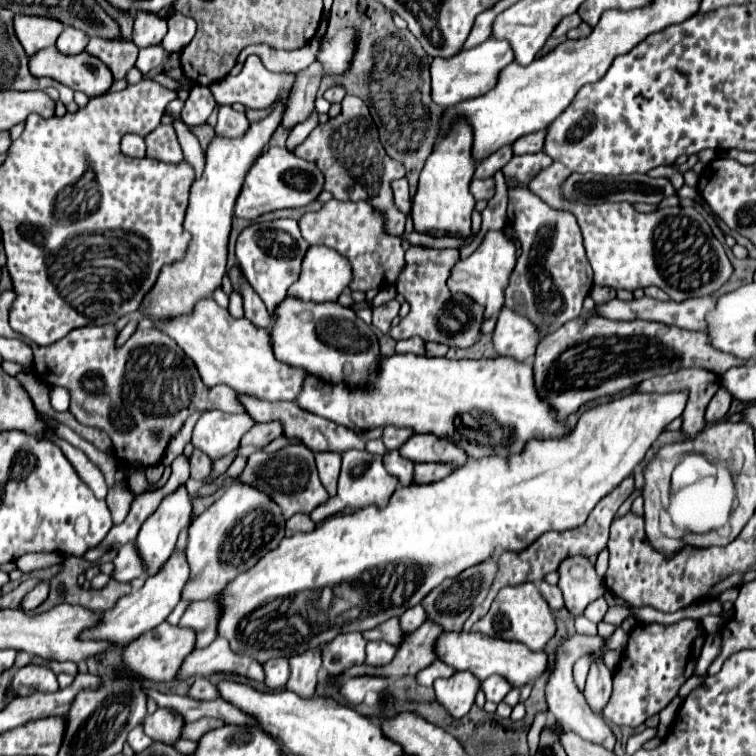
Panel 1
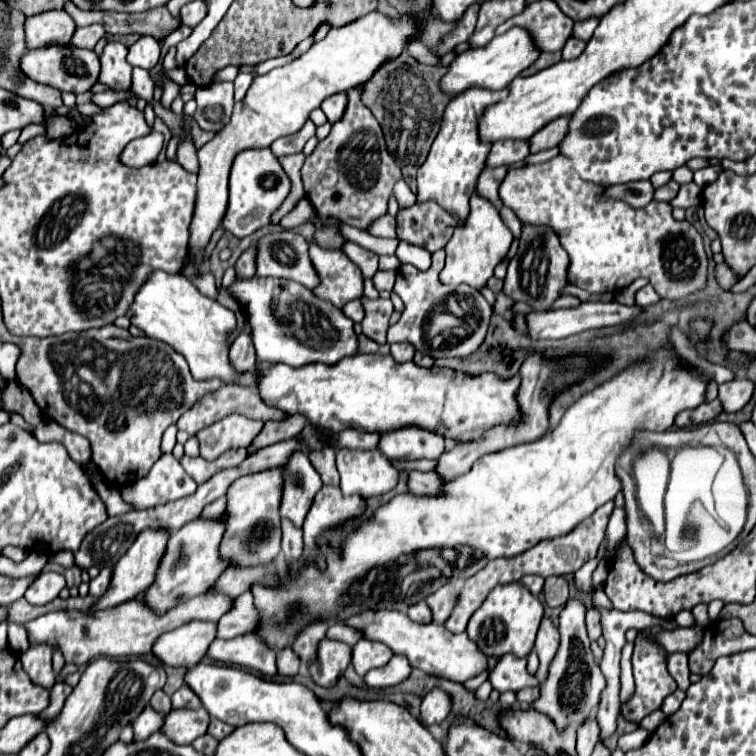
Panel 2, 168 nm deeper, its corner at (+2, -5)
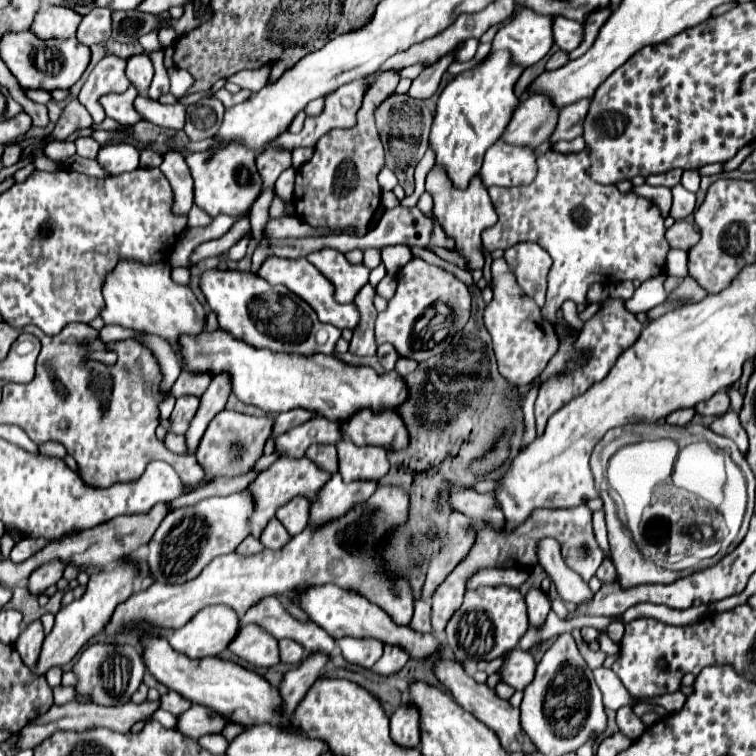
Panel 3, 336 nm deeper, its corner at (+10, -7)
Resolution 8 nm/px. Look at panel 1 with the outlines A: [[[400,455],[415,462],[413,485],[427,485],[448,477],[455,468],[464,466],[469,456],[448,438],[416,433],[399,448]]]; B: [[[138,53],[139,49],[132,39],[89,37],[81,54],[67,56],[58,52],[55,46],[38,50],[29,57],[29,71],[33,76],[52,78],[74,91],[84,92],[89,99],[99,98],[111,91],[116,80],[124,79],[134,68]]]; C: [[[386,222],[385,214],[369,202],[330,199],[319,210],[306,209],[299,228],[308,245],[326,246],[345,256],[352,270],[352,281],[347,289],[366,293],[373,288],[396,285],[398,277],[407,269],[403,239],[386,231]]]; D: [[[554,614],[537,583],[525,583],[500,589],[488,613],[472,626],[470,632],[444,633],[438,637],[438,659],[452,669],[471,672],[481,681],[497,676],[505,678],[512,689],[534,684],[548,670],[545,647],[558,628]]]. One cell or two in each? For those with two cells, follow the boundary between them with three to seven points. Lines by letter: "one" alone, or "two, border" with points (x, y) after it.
A: two, border (415, 463), (444, 462), (455, 467)
B: two, border (84, 52), (97, 57), (110, 70), (115, 80)
C: one
D: two, border (471, 631), (520, 641), (533, 650), (544, 650)

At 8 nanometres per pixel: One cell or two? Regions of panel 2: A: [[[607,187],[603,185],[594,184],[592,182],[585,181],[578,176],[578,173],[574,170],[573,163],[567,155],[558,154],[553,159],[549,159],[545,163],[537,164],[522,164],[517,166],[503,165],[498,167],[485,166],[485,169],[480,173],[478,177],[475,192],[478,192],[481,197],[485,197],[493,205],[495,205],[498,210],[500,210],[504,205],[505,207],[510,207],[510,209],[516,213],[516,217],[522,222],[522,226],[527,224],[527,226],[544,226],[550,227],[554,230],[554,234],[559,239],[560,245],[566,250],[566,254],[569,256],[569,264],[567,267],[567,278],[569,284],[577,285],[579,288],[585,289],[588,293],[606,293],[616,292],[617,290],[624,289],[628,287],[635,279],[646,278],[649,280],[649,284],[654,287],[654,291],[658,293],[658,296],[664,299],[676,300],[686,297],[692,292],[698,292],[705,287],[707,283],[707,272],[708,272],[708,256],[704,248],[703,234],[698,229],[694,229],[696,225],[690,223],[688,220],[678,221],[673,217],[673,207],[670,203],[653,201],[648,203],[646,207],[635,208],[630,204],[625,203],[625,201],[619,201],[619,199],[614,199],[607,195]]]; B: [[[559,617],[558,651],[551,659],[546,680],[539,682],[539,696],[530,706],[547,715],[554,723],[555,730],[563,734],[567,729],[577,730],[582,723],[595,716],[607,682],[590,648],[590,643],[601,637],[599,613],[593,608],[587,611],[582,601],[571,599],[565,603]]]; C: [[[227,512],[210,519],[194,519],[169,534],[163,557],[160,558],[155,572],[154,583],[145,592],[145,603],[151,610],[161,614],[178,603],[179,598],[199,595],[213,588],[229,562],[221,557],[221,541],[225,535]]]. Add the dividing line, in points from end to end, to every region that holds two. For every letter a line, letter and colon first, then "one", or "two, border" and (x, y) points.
A: two, border (511, 166), (498, 187), (498, 198), (503, 205)
B: two, border (586, 609), (584, 625), (590, 642)
C: one

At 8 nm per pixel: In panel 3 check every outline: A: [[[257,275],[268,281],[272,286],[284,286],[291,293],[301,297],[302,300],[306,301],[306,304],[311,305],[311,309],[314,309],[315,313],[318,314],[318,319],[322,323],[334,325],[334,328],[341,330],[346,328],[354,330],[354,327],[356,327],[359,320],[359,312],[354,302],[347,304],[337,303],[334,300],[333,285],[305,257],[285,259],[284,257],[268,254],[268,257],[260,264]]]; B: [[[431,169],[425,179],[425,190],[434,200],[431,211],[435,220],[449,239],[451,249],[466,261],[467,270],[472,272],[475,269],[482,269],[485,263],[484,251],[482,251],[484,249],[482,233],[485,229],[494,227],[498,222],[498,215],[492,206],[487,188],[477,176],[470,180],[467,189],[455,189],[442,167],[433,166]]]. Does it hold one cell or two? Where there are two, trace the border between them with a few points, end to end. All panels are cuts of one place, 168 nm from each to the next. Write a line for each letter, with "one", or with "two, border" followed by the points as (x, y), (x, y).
A: one
B: one

